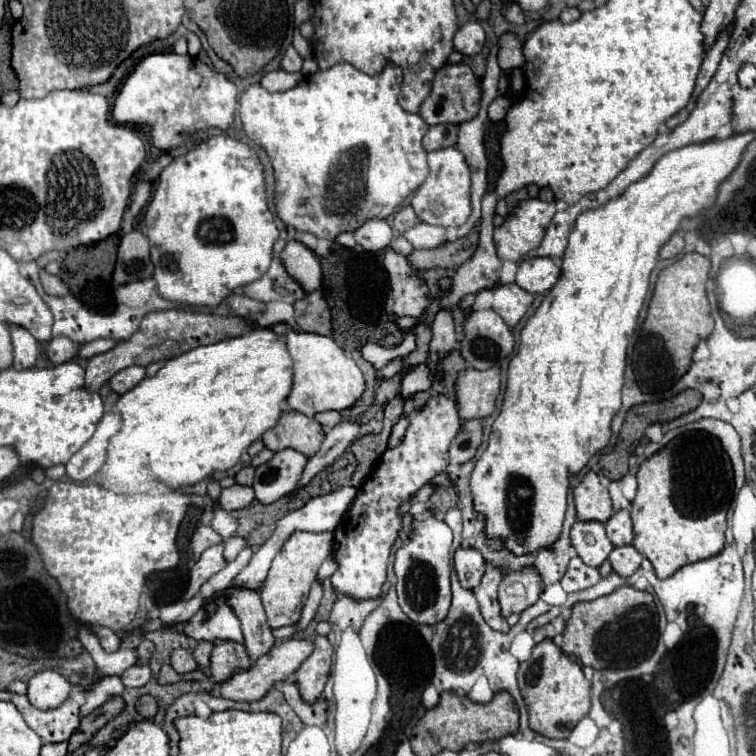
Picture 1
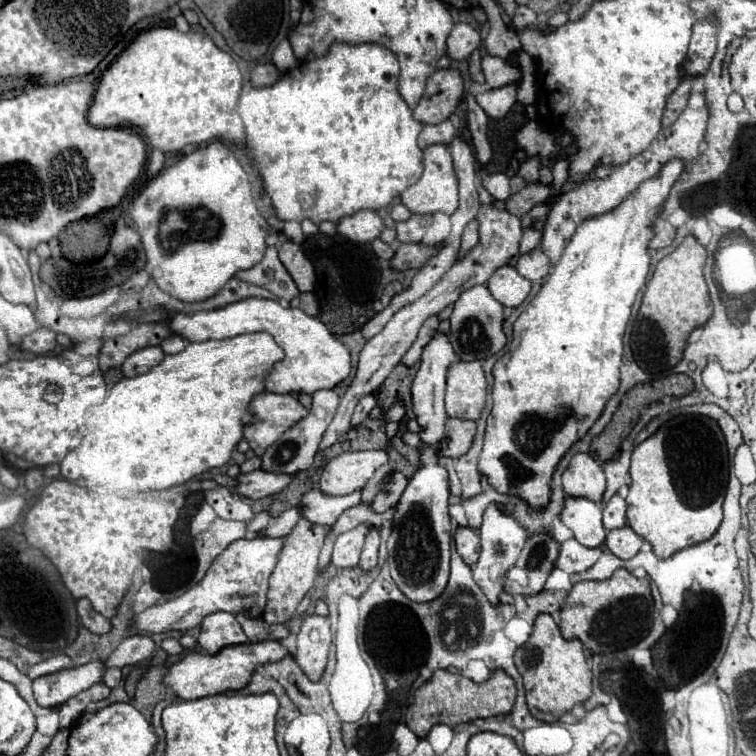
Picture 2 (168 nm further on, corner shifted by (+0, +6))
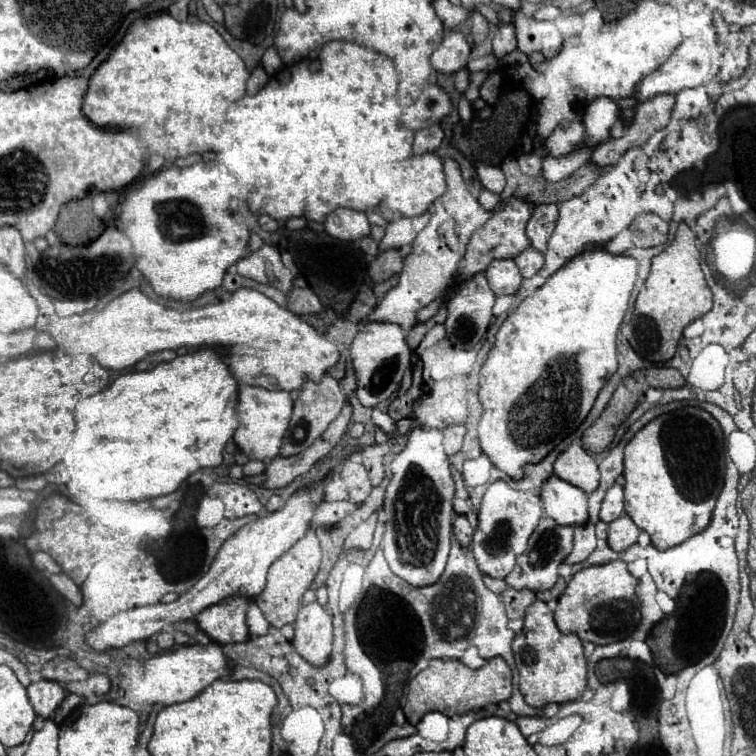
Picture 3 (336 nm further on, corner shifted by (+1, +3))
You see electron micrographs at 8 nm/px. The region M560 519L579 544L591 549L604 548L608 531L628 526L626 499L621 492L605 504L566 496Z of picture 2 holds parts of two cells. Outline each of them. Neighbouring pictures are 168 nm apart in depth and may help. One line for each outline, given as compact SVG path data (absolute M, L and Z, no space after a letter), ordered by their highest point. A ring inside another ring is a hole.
M621 492L615 493L607 503L603 504L602 522L606 531L628 526L626 499Z
M566 496L561 522L571 530L574 539L586 548L604 548L608 531L602 522L603 504L588 498Z

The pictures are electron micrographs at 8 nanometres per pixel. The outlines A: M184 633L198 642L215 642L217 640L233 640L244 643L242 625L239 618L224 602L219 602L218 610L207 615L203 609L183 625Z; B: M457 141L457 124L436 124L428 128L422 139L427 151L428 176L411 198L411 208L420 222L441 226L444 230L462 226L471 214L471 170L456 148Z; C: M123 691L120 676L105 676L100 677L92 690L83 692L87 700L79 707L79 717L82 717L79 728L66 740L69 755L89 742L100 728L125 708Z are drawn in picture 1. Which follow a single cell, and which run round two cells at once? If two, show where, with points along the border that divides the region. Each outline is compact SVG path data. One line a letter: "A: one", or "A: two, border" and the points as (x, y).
A: one
B: two, border (455, 147), (452, 145), (440, 147), (427, 153)
C: two, border (121, 697), (117, 696), (108, 699), (82, 717)

